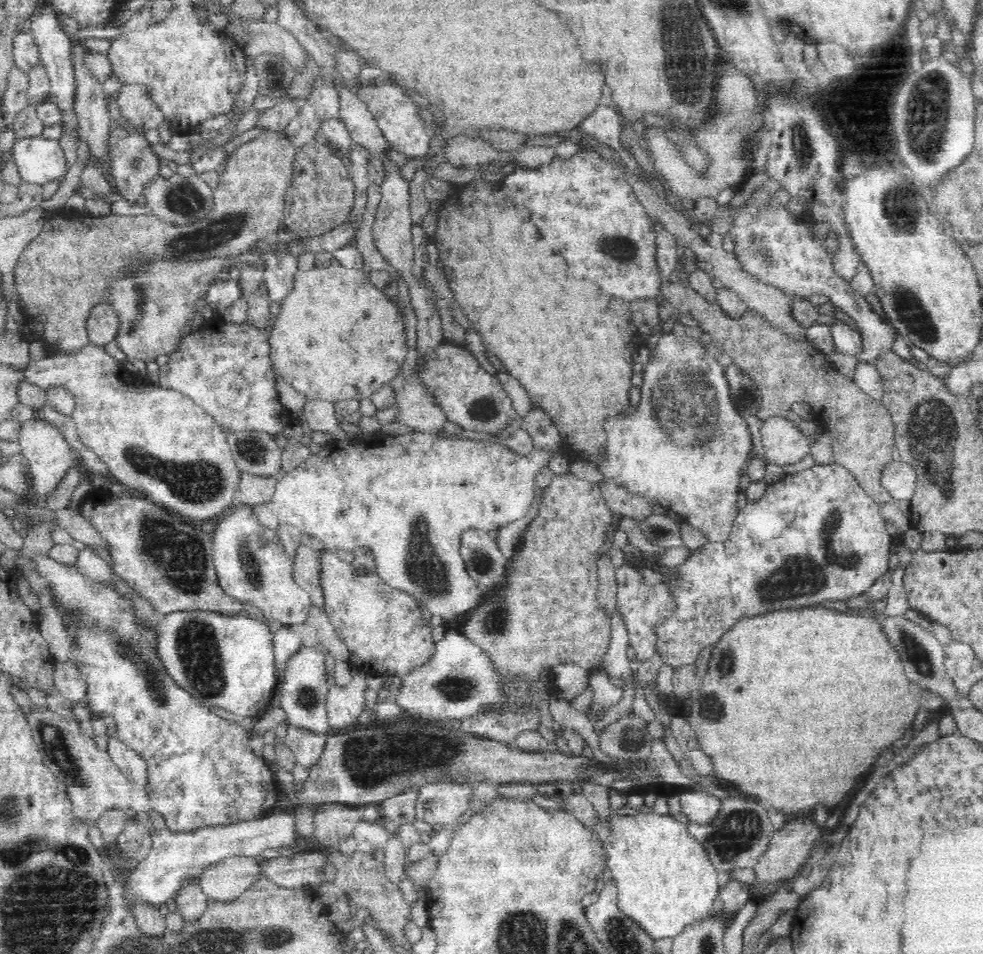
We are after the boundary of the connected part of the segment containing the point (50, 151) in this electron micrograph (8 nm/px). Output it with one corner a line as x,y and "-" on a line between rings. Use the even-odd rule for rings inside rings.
40,136
19,140
14,143
12,151
23,182
60,182
68,174
68,161
58,139

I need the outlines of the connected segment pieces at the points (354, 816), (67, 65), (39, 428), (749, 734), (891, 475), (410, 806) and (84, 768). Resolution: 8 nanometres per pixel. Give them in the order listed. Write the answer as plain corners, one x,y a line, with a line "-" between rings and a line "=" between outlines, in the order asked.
322,805
314,817
314,834
319,848
338,846
352,835
356,822
362,817
357,808
344,805
=
42,1
32,16
32,36
35,38
39,50
39,63
44,65
44,70
48,75
50,93
49,100
57,105
58,110
62,113
60,124
62,131
68,136
74,136
76,142
81,139
80,123
76,112
76,94
78,94
78,85
76,82
75,65
73,56
74,41
71,36
65,34
58,22
58,13
46,6
=
32,418
22,423
21,428
18,442
21,454
26,458
28,469
30,469
29,481
32,482
32,487
29,489
39,501
43,502
50,494
58,490
58,485
68,475
70,468
75,467
73,463
76,462
76,457
62,434
59,434
54,426
=
784,608
756,614
756,616
741,618
720,640
714,644
706,674
697,693
692,695
684,716
688,719
693,733
697,738
697,748
707,757
712,764
712,775
716,780
728,780
736,786
735,792
748,798
748,800
762,800
758,802
764,808
776,808
785,820
810,819
814,816
816,804
824,804
828,812
834,812
834,808
854,790
856,782
868,772
870,764
878,758
882,748
890,746
898,738
906,734
906,728
911,726
916,712
922,706
921,694
924,689
916,682
910,682
907,674
904,674
900,653
890,646
886,635
880,629
879,620
875,620
869,614
850,615
828,608
=
898,460
892,462
892,466
886,466
881,476
882,486
896,502
902,500
910,502
915,494
916,480
917,474
914,468
=
407,789
402,794
397,794
380,803
380,815
390,822
400,826
412,824
415,821
415,804
419,797
419,789
=
36,708
35,712
28,715
29,724
33,730
33,739
35,740
38,750
41,751
43,755
44,762
50,772
66,784
66,797
68,797
68,803
70,803
70,811
72,815
76,817
83,825
90,827
97,824
98,819
102,814
106,812
112,812
113,810
118,810
126,812
126,810
142,810
144,807
149,813
152,808
150,803
146,802
146,797
144,791
139,789
139,787
128,780
124,773
113,763
112,757
109,751
101,751
94,742
94,739
89,739
84,737
80,733
80,727
75,725
74,722
62,718
58,714
51,711
46,713
39,713

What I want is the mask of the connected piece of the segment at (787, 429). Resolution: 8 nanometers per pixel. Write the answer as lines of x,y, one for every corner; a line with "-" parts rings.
786,417
763,420
760,438
768,463
778,467
799,462
809,454
812,446
812,442

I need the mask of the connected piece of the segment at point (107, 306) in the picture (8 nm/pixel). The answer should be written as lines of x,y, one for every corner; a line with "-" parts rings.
109,302
97,304
87,322
90,344
105,345
115,341
120,325
120,315

